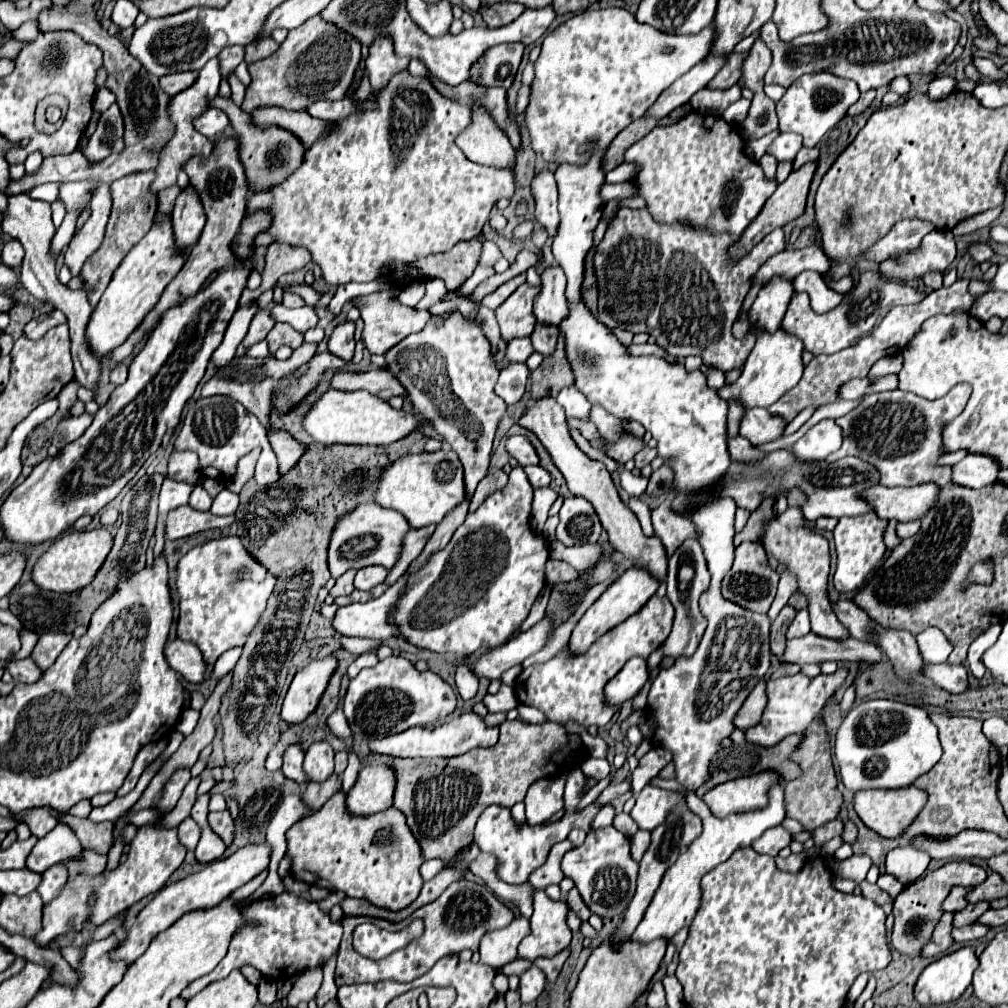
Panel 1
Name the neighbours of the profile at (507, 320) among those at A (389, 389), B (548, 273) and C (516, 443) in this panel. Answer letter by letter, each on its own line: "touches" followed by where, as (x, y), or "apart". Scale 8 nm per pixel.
A: apart
B: touches (532, 305)
C: apart

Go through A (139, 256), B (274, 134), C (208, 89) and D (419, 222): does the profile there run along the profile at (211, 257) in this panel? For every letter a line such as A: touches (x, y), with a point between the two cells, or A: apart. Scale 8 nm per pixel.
A: touches (150, 309)
B: touches (240, 162)
C: touches (200, 157)
D: touches (246, 203)

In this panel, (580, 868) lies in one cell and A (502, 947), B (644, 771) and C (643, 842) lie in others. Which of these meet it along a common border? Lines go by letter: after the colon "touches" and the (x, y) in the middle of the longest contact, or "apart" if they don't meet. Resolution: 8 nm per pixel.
A: apart
B: apart
C: touches (631, 852)

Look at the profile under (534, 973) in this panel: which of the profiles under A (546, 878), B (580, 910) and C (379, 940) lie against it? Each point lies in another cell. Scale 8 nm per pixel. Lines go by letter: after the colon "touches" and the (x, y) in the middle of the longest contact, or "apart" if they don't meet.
A: apart
B: apart
C: apart

